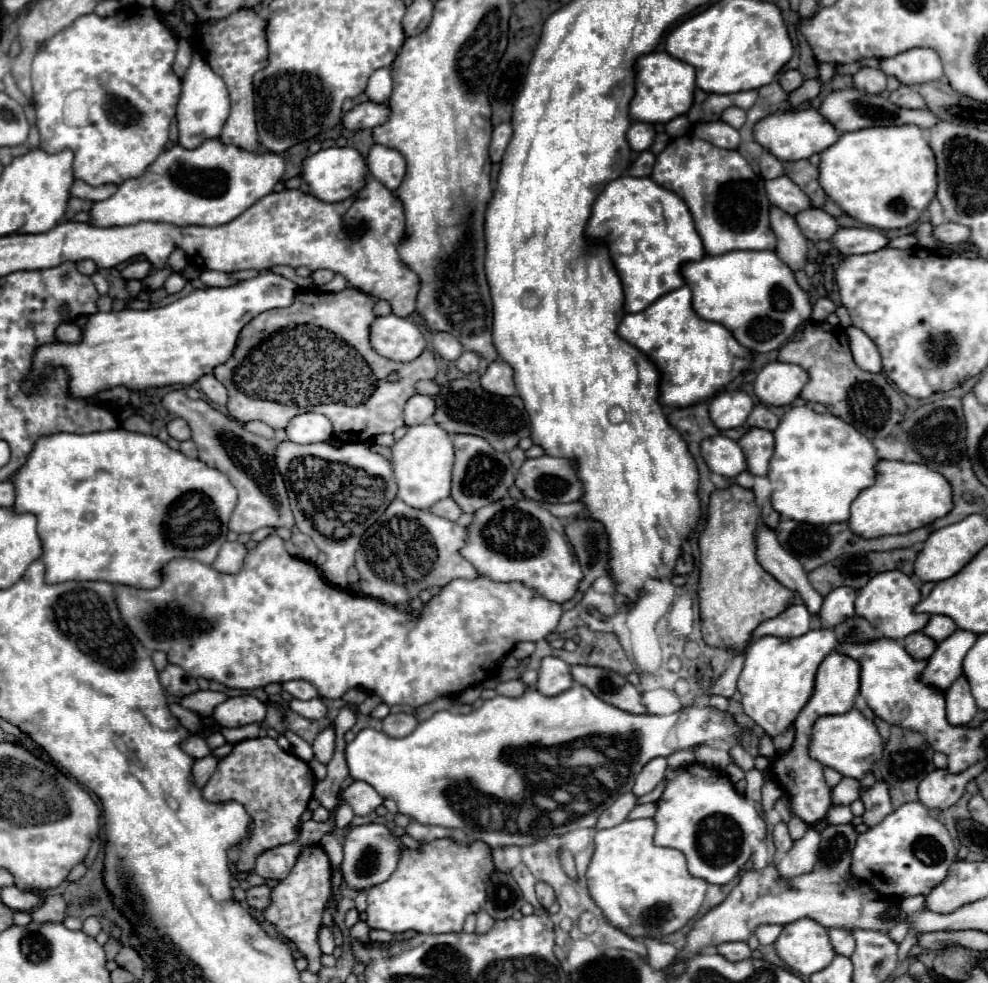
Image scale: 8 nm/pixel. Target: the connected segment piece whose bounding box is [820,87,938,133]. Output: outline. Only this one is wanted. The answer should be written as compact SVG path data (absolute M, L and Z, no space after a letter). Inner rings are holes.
M842 89L842 91L832 91L820 107L820 113L840 131L840 133L848 133L848 131L860 131L860 129L868 129L868 127L882 127L882 125L918 125L920 129L930 129L938 123L938 117L928 111L928 109L902 109L902 107L894 107L894 103L890 103L888 99L882 99L880 95L870 95L858 89Z

